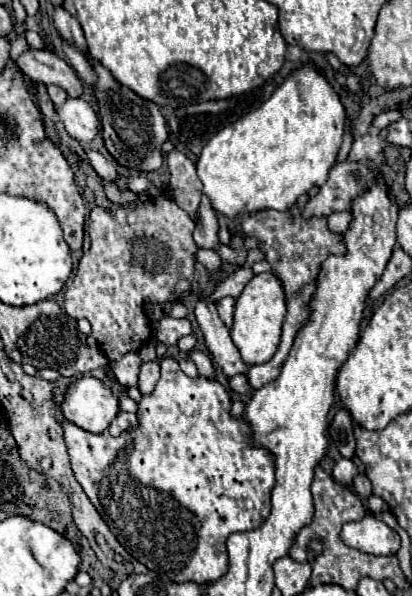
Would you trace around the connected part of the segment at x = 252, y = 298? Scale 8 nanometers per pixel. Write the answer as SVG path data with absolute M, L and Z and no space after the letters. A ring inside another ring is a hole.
M260 273L254 275L240 297L236 299L236 311L234 311L234 325L232 325L232 341L238 347L242 361L246 365L260 365L272 359L280 345L282 335L282 323L286 317L286 303L284 303L284 291L278 279L272 273Z

